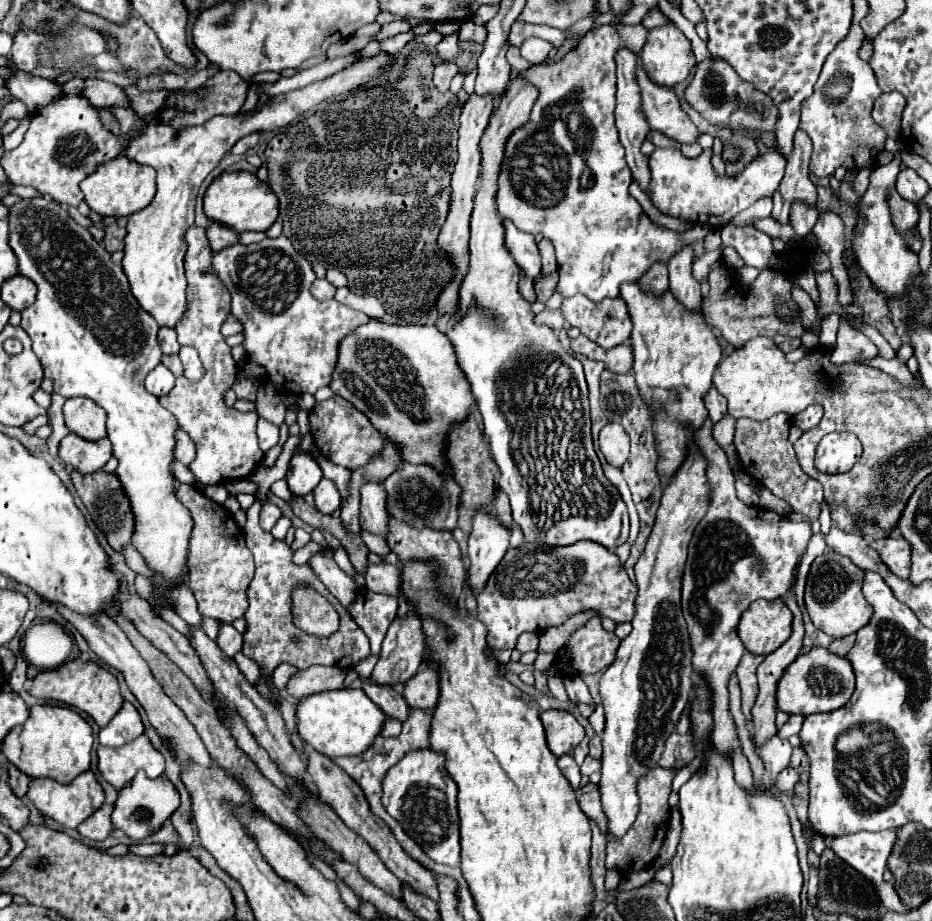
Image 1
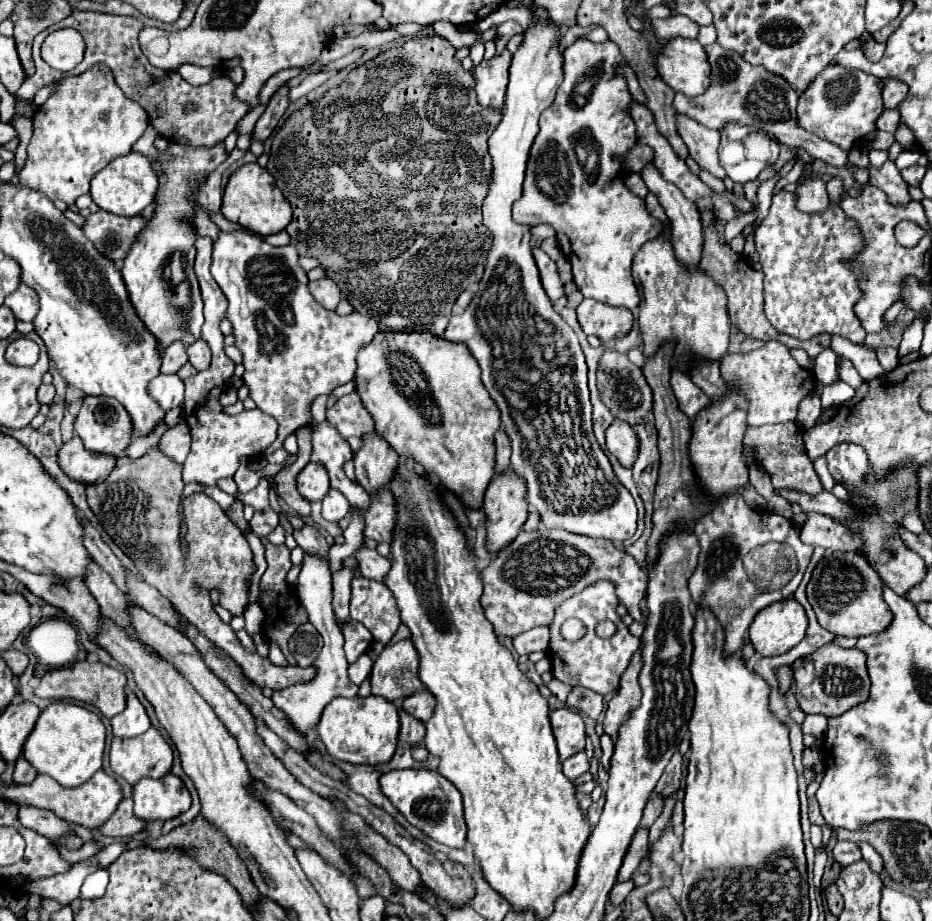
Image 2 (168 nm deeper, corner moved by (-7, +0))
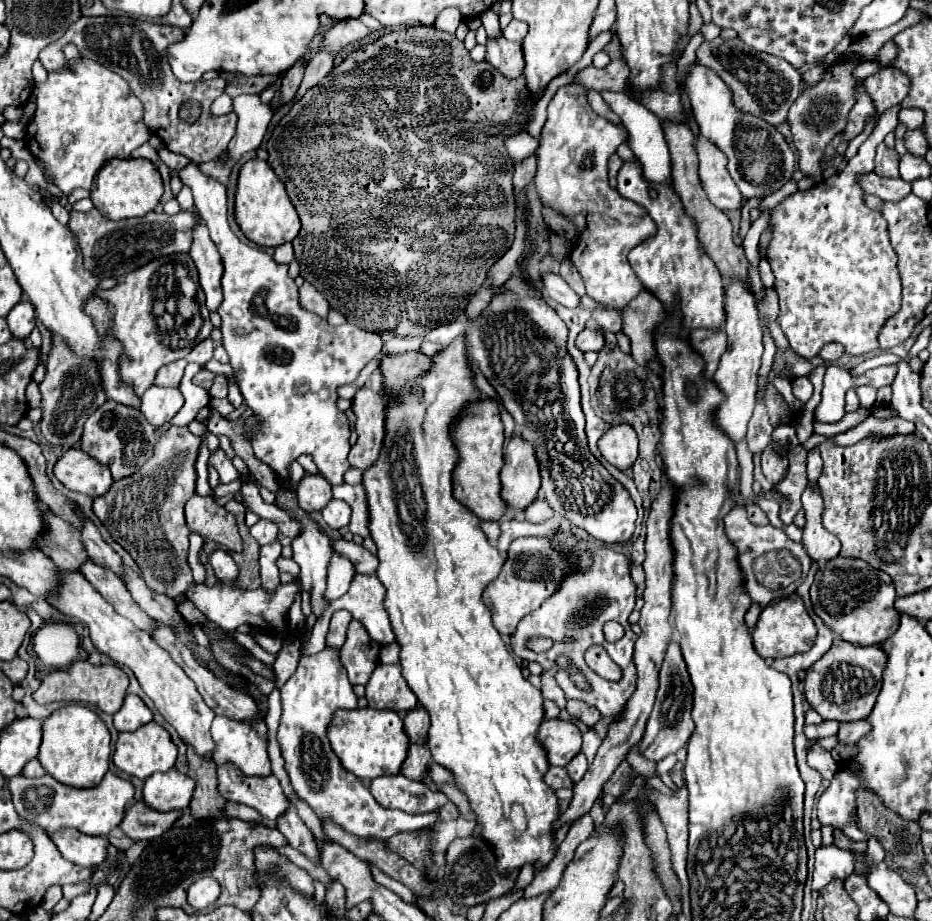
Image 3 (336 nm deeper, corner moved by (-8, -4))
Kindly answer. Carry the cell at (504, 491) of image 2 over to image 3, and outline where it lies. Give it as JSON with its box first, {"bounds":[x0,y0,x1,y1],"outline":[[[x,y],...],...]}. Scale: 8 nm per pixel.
{"bounds":[501,434,541,510],"outline":[[[515,434],[503,452],[503,460],[501,500],[507,510],[525,510],[537,498],[537,490],[541,486],[533,446]]]}

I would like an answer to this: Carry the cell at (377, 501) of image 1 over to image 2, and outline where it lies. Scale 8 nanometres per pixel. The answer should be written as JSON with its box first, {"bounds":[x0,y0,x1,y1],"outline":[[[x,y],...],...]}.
{"bounds":[354,430,398,492],"outline":[[[376,430],[366,432],[362,442],[362,448],[354,454],[358,484],[362,484],[366,492],[386,488],[398,466],[396,450]]]}

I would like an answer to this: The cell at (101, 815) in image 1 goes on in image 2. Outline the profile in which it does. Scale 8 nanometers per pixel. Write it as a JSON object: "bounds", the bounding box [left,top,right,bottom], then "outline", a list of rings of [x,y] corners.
{"bounds":[100,800,146,838],"outline":[[[122,800],[110,820],[100,828],[102,834],[114,838],[128,838],[136,836],[146,828],[146,820],[140,820],[132,810],[132,800]]]}

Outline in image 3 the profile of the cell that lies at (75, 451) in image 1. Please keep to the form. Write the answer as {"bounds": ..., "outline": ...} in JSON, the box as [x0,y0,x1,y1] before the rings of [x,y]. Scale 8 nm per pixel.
{"bounds":[55,448,113,498],"outline":[[[69,448],[55,462],[55,476],[69,490],[87,494],[91,498],[103,496],[113,484],[109,468],[89,458],[89,454],[85,454],[81,448]]]}

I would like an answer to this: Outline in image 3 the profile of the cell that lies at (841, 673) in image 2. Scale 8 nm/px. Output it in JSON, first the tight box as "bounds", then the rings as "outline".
{"bounds":[805,642,885,720],"outline":[[[841,642],[833,646],[813,668],[807,670],[805,678],[805,698],[811,708],[823,720],[863,720],[873,710],[877,694],[881,690],[881,672],[885,668],[885,652],[875,646],[853,646],[849,642]]]}

